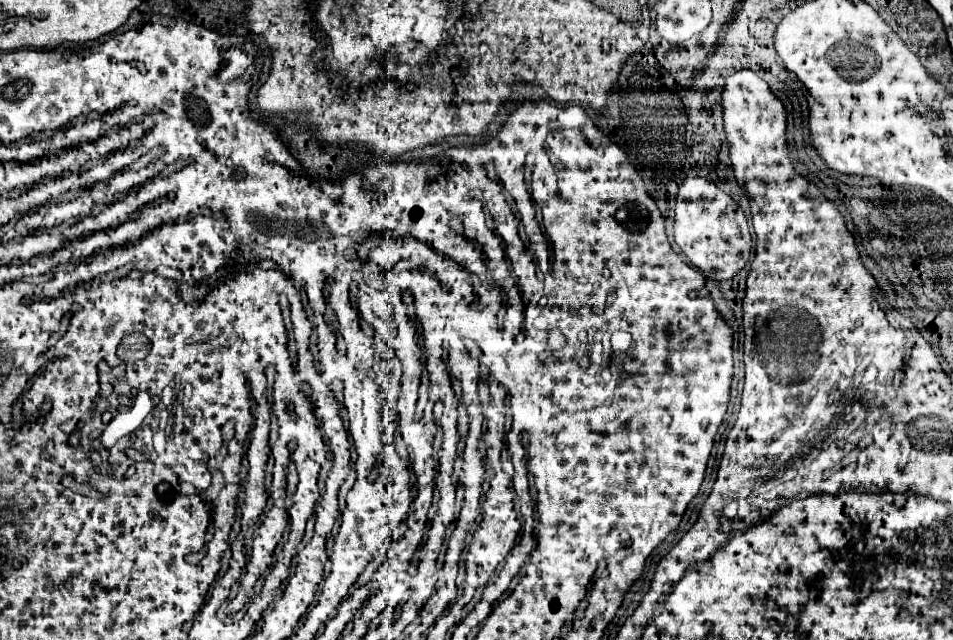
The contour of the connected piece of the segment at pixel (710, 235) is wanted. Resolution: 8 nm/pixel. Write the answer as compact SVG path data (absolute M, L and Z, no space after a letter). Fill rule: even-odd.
M687 175L675 197L675 243L705 277L733 279L751 257L751 233L743 209L713 181Z

